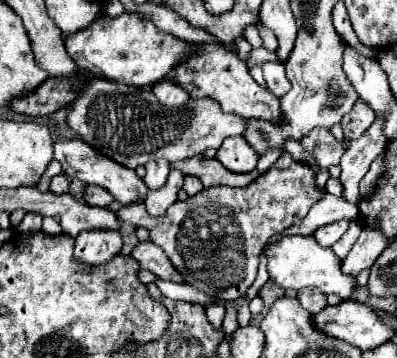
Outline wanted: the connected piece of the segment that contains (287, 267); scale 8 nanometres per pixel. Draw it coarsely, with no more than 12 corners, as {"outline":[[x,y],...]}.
{"outline":[[314,237],[266,247],[270,283],[348,299],[356,279]]}

